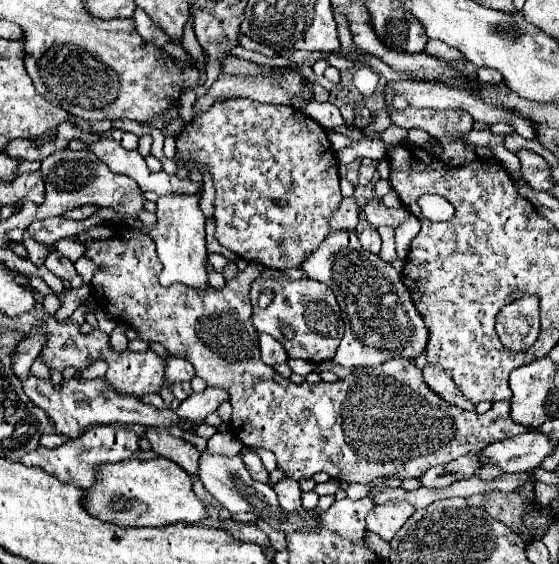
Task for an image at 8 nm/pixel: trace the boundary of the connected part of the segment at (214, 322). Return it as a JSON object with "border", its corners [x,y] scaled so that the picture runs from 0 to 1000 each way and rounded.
{"border":[[[190,395],[168,402],[165,413],[165,424],[154,424],[154,410],[143,413],[136,424],[157,434],[154,452],[175,470],[165,491],[172,541],[179,548],[190,548],[190,555],[197,555],[200,566],[215,562],[222,573],[229,573],[250,601],[265,608],[286,608],[297,615],[304,629],[336,637],[347,647],[351,665],[365,672],[372,683],[404,690],[411,697],[411,715],[419,725],[411,743],[411,764],[436,789],[487,800],[497,832],[526,853],[555,849],[569,835],[590,839],[601,853],[608,849],[619,856],[651,860],[665,856],[683,842],[712,849],[751,846],[762,832],[776,824],[798,824],[826,807],[855,803],[877,785],[945,764],[945,757],[916,750],[911,711],[886,713],[880,725],[866,736],[852,736],[848,729],[837,732],[816,725],[812,718],[801,718],[791,704],[780,704],[762,686],[762,679],[755,676],[755,658],[744,651],[744,644],[730,637],[716,637],[712,647],[640,651],[630,658],[626,668],[601,679],[572,676],[565,683],[530,683],[519,672],[497,665],[465,637],[462,594],[451,576],[451,544],[444,520],[447,502],[465,488],[465,480],[472,480],[472,473],[444,466],[444,473],[433,484],[426,484],[419,498],[408,498],[397,516],[386,516],[379,509],[369,516],[351,516],[326,502],[290,509],[283,502],[286,459],[279,452],[275,427],[265,417],[225,402],[222,395]]]}

